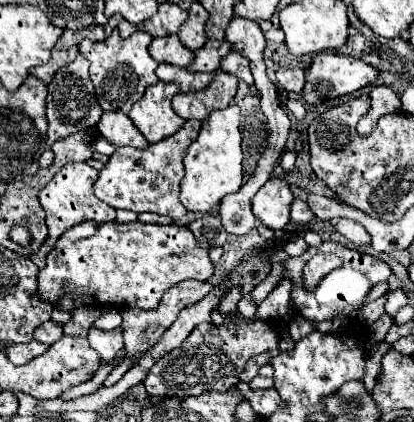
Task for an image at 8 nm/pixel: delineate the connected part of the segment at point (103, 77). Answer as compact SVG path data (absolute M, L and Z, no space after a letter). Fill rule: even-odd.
M113 29L113 33L101 43L93 43L89 39L79 43L79 53L89 61L89 77L95 85L97 103L103 111L121 111L127 115L133 103L137 103L143 97L145 89L157 83L155 69L159 63L147 51L151 39L151 35L141 31L133 33L127 39L121 39L117 29Z

